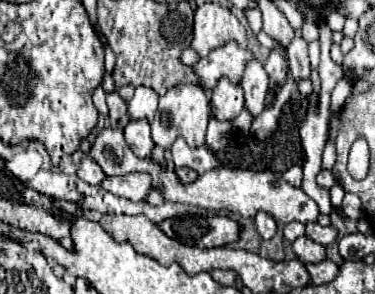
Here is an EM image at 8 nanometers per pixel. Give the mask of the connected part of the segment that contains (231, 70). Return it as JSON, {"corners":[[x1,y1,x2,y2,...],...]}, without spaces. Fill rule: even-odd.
{"corners":[[228,42,212,50,208,56,200,58,200,62,196,62,192,68,200,78,200,86,204,88,214,88,220,78,228,78,230,82,238,84,242,80,246,58,252,58,248,50,238,48,236,42]]}

